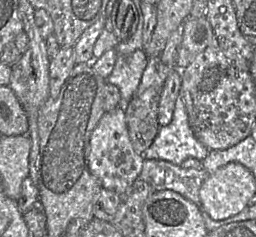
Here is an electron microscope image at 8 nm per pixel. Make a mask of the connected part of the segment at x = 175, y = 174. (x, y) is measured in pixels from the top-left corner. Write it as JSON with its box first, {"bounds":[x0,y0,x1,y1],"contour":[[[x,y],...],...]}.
{"bounds":[139,159,208,208],"contour":[[[147,159],[144,160],[139,179],[149,183],[154,191],[174,191],[202,208],[199,191],[208,175],[204,169],[188,169],[164,160]]]}

